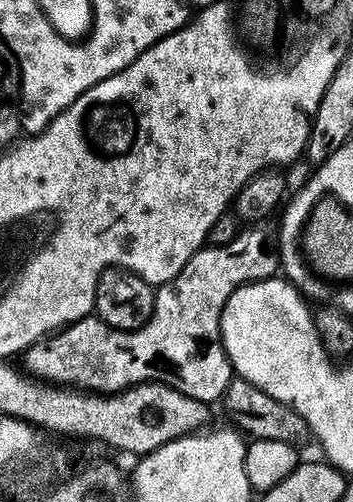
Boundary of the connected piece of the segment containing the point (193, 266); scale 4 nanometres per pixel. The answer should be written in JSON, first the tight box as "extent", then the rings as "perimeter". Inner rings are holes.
{"extent":[23,225,281,405],"perimeter":[[[248,225],[241,230],[240,234],[234,237],[234,241],[230,241],[230,245],[222,245],[221,247],[203,246],[194,253],[194,257],[190,257],[190,261],[186,261],[186,265],[177,273],[177,275],[169,281],[169,283],[161,283],[156,287],[156,304],[154,305],[154,313],[150,317],[150,321],[146,325],[142,325],[137,331],[119,331],[113,327],[107,327],[100,319],[89,317],[87,319],[79,319],[77,323],[69,323],[67,327],[43,338],[38,343],[33,343],[27,351],[23,352],[24,359],[23,370],[37,380],[47,380],[49,383],[59,385],[83,385],[89,392],[99,393],[101,395],[113,395],[116,392],[122,392],[130,387],[140,383],[164,383],[166,386],[172,386],[179,393],[186,394],[187,397],[196,398],[200,402],[212,405],[214,401],[223,400],[226,385],[230,385],[230,381],[234,378],[232,363],[228,360],[228,354],[224,351],[224,342],[220,339],[220,322],[222,321],[222,311],[226,305],[226,301],[230,301],[230,293],[234,293],[243,283],[257,283],[263,279],[271,279],[281,270],[280,265],[280,248],[278,239],[275,234],[272,235],[264,228],[264,225]]]}

